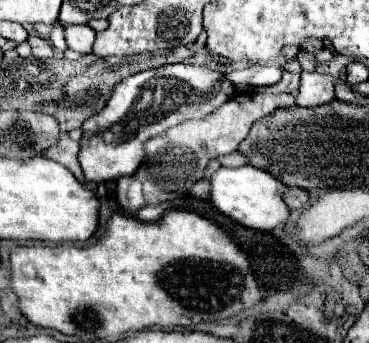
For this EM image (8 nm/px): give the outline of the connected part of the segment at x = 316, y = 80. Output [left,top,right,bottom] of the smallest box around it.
[296,71,336,107]

